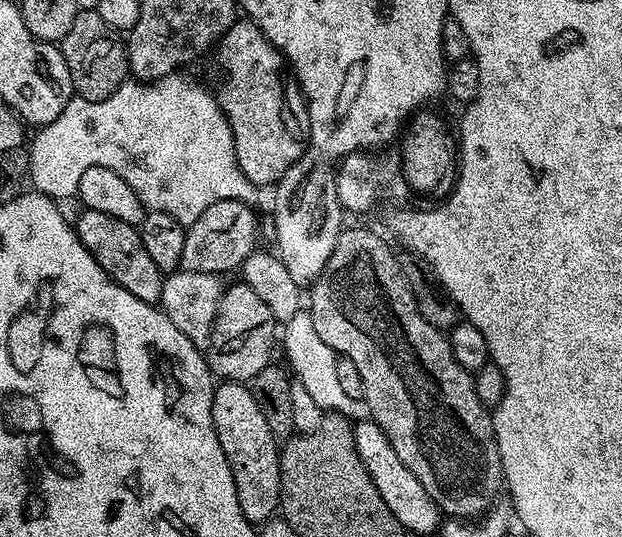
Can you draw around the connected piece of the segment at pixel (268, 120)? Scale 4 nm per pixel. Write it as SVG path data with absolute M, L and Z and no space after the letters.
M238 19L233 22L225 34L216 42L217 69L221 72L221 82L215 88L217 104L225 113L227 123L233 132L235 139L235 159L258 187L276 186L284 173L296 163L298 159L306 156L309 140L309 105L307 98L301 93L301 86L296 80L291 79L288 72L281 73L283 69L283 58L281 50L274 47L267 35L257 26L255 21Z

